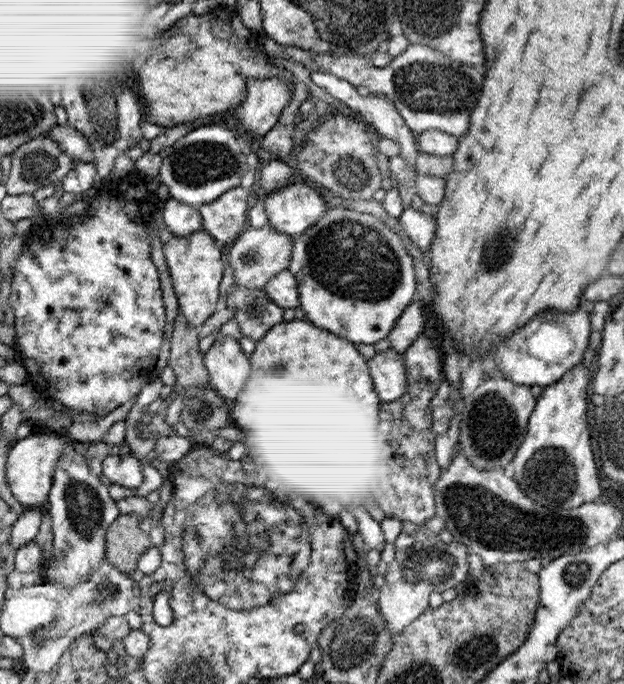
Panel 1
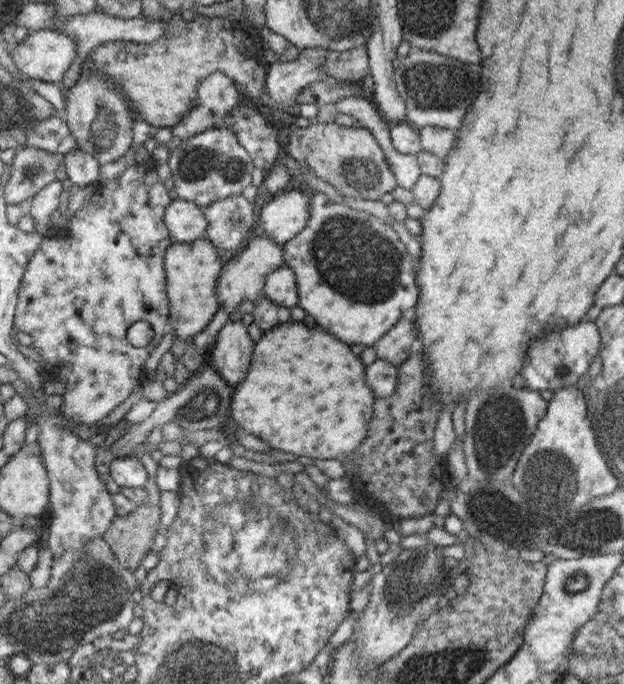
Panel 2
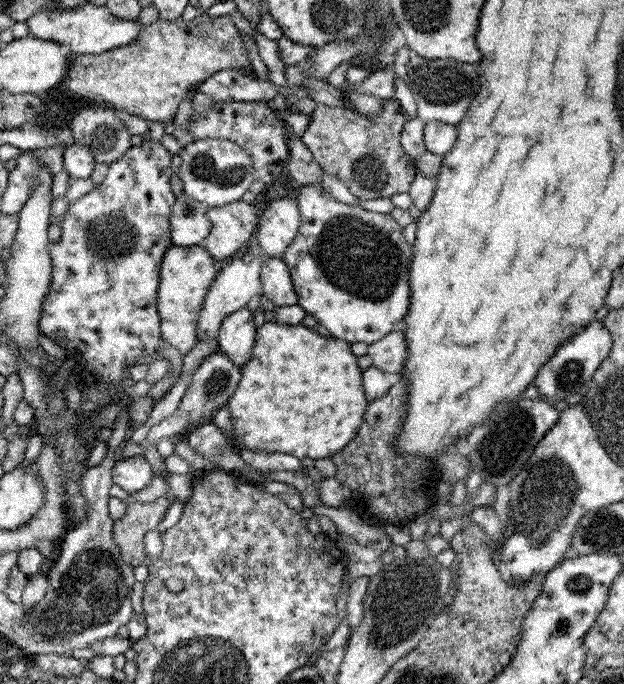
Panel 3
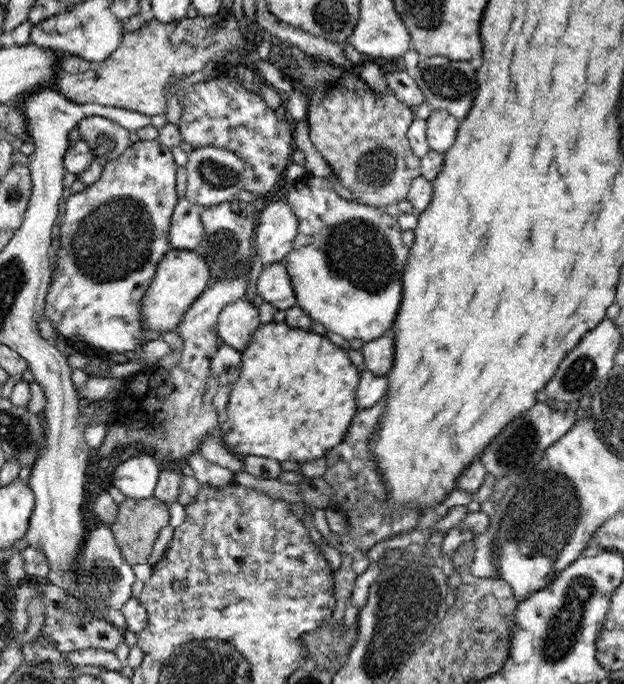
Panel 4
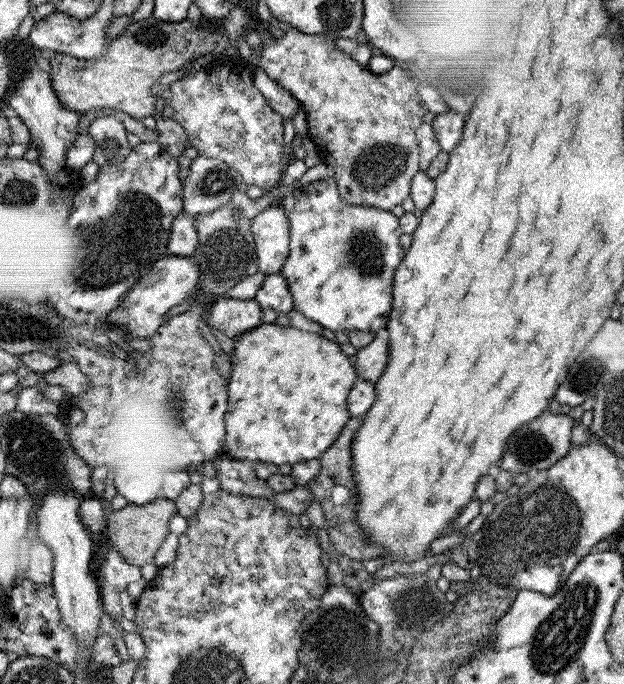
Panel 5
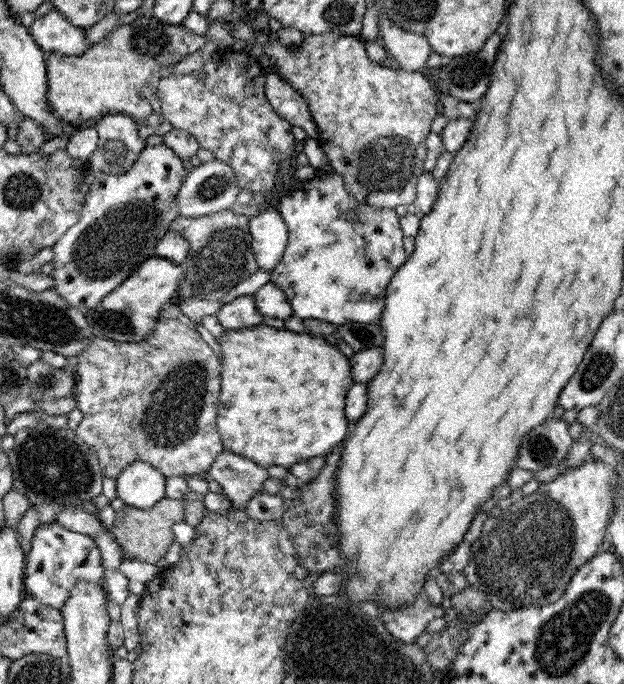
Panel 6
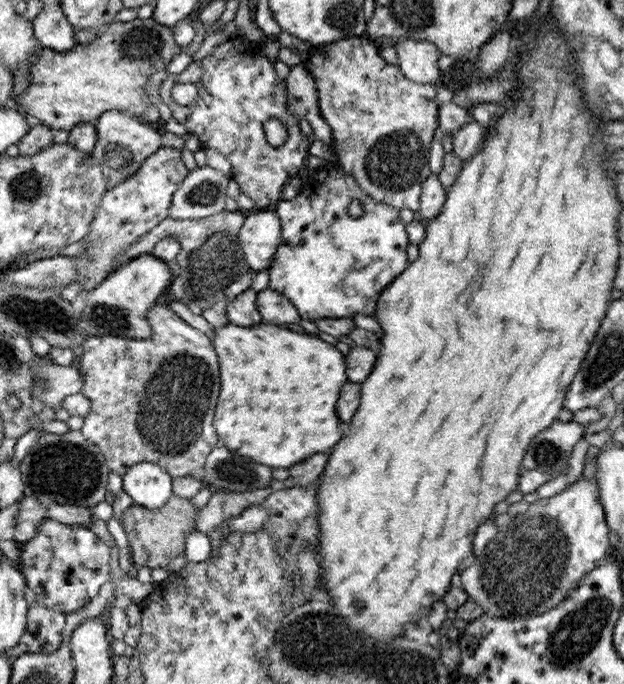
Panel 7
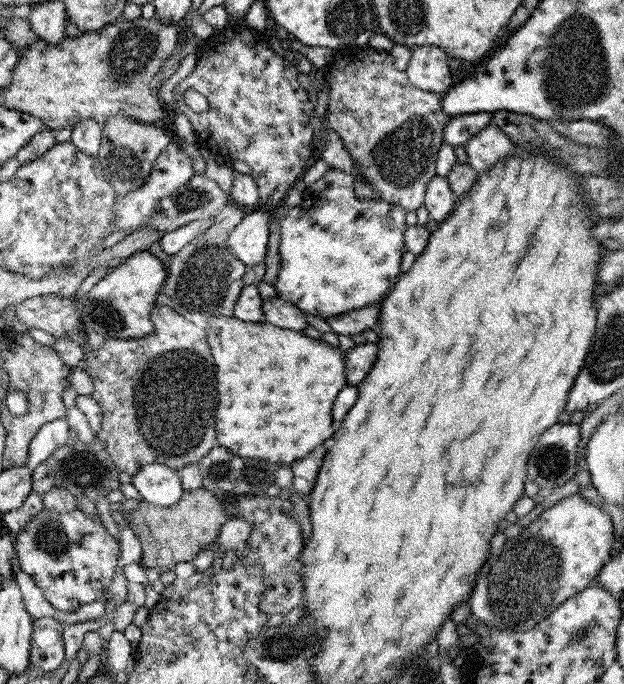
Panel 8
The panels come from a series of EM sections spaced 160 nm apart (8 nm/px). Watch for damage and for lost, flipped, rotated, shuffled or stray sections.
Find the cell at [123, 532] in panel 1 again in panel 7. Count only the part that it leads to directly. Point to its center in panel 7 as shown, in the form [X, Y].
[157, 537]

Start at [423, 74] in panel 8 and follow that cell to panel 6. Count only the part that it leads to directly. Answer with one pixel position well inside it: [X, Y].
[408, 51]

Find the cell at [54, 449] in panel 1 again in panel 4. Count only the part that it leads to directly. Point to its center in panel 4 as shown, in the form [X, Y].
[6, 517]

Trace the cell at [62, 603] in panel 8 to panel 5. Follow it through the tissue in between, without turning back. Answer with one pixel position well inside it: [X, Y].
[42, 561]

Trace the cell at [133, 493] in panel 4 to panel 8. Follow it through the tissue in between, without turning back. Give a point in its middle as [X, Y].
[159, 485]

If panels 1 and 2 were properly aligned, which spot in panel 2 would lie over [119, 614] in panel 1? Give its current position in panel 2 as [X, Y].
[119, 614]

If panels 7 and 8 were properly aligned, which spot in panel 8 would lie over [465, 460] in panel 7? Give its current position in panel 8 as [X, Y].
[465, 460]

